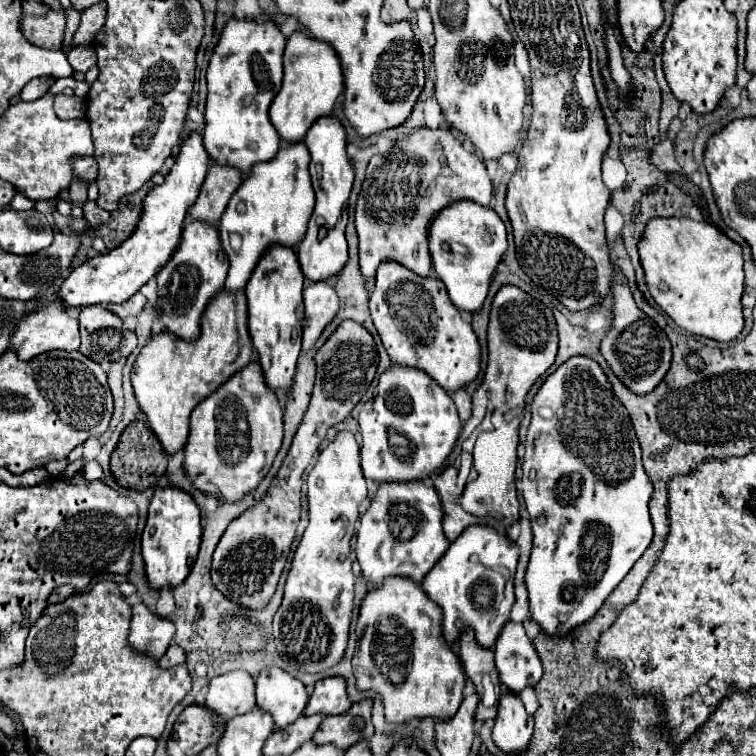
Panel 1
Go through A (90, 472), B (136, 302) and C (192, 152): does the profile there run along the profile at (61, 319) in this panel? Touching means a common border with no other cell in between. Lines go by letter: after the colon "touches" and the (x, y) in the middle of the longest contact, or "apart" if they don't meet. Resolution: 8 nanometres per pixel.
A: apart
B: apart
C: touches (65, 304)

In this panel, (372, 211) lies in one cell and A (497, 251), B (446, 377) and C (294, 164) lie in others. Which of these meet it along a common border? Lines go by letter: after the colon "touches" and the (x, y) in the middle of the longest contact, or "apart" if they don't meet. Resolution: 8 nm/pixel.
A: touches (437, 214)
B: touches (402, 266)
C: apart

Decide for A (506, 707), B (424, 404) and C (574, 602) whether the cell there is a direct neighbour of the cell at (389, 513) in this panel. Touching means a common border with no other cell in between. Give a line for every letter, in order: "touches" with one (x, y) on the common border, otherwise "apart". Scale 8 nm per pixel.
A: apart
B: touches (402, 482)
C: apart

